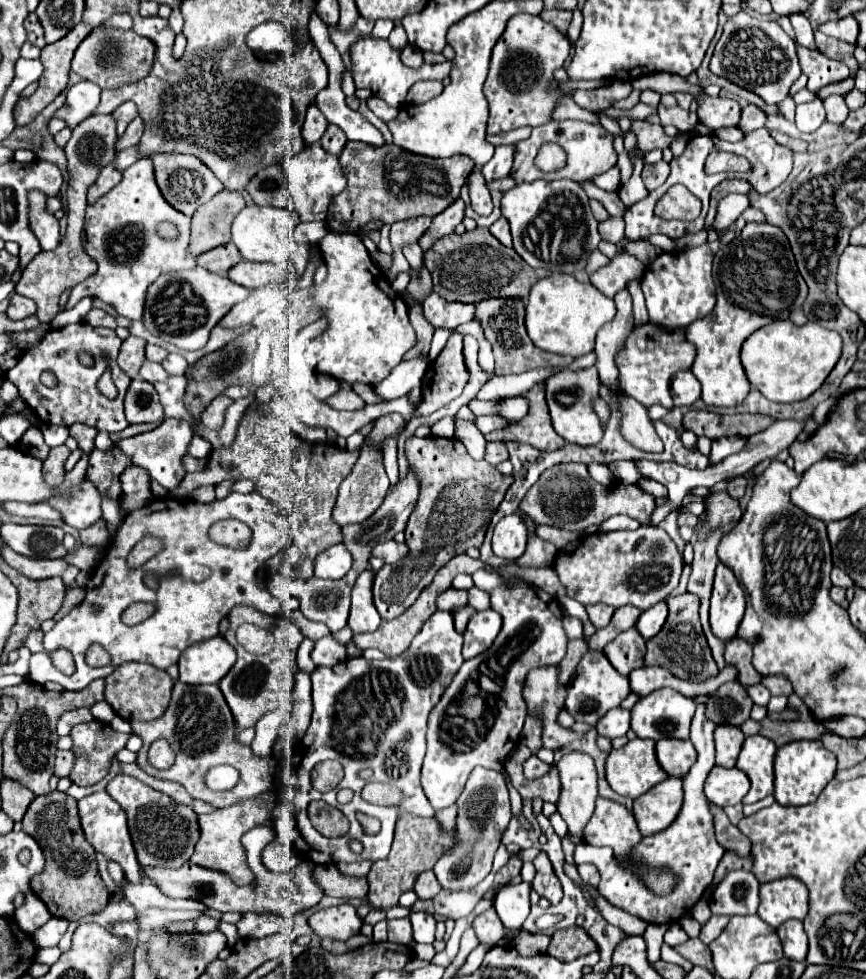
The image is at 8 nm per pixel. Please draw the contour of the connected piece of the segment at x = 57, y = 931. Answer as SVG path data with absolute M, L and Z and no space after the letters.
M51 918L45 926L41 926L41 928L33 934L33 942L35 942L39 948L57 946L59 940L63 938L63 934L67 932L67 926L69 926L69 922L67 922L65 918Z

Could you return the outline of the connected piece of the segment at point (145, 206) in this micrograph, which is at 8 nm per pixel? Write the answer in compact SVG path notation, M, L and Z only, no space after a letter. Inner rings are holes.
M141 158L129 166L123 172L123 180L113 190L101 196L95 204L87 204L85 220L83 246L85 252L97 260L99 270L71 290L67 308L73 308L81 298L89 296L111 304L121 316L129 320L141 320L147 286L163 272L195 266L195 258L187 252L191 218L177 212L161 196L149 158ZM163 220L169 220L179 228L177 240L163 240L157 234L155 226Z

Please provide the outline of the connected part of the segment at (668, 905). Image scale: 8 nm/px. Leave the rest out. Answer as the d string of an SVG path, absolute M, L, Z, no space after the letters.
M705 704L697 706L697 712L693 716L691 722L691 742L699 754L697 762L691 766L691 770L683 776L683 808L679 812L679 816L675 818L675 822L665 828L659 834L647 836L643 838L633 854L641 864L649 864L649 866L669 866L673 868L673 872L679 876L679 884L677 888L669 894L669 896L653 896L641 882L639 878L625 870L619 868L615 864L613 858L613 849L610 847L595 847L589 844L577 844L573 850L573 860L579 866L581 862L589 862L593 866L597 866L599 874L601 874L601 882L597 886L599 894L611 904L617 906L641 920L645 920L647 924L671 924L677 922L681 916L685 916L703 896L703 892L709 888L711 880L713 880L713 872L719 864L719 860L723 858L725 850L721 848L721 844L715 840L715 828L713 828L713 814L709 808L709 802L703 794L703 782L707 778L707 774L711 772L711 768L715 766L715 742L713 742L713 730L715 724L709 722L705 718Z

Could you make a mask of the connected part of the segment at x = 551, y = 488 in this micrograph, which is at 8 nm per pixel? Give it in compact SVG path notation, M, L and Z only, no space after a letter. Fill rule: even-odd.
M559 464L541 474L541 478L531 486L531 490L521 500L521 512L529 516L537 526L557 526L563 530L587 530L589 526L601 524L607 518L626 514L636 519L642 526L649 525L649 517L655 509L655 498L645 494L639 486L619 484L613 492L589 478L585 464ZM595 500L595 506L593 506Z

